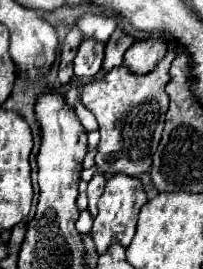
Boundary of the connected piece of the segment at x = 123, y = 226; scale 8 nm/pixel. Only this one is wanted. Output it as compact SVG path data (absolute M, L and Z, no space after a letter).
M112 175L106 181L104 193L98 201L98 215L94 219L94 227L92 227L92 239L96 243L96 251L104 253L108 249L110 243L118 241L124 247L130 245L134 233L136 233L136 221L138 221L138 213L142 209L142 205L148 201L146 191L142 187L140 179L128 177L128 175Z

